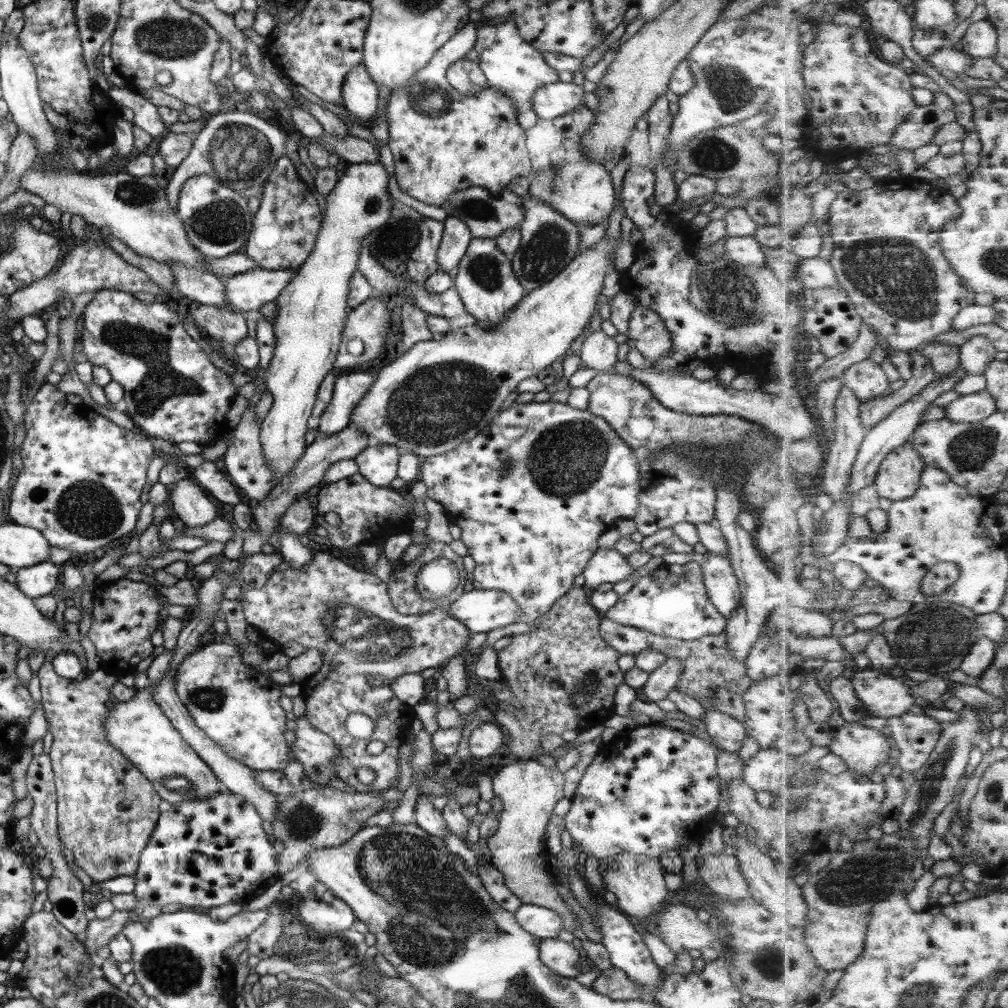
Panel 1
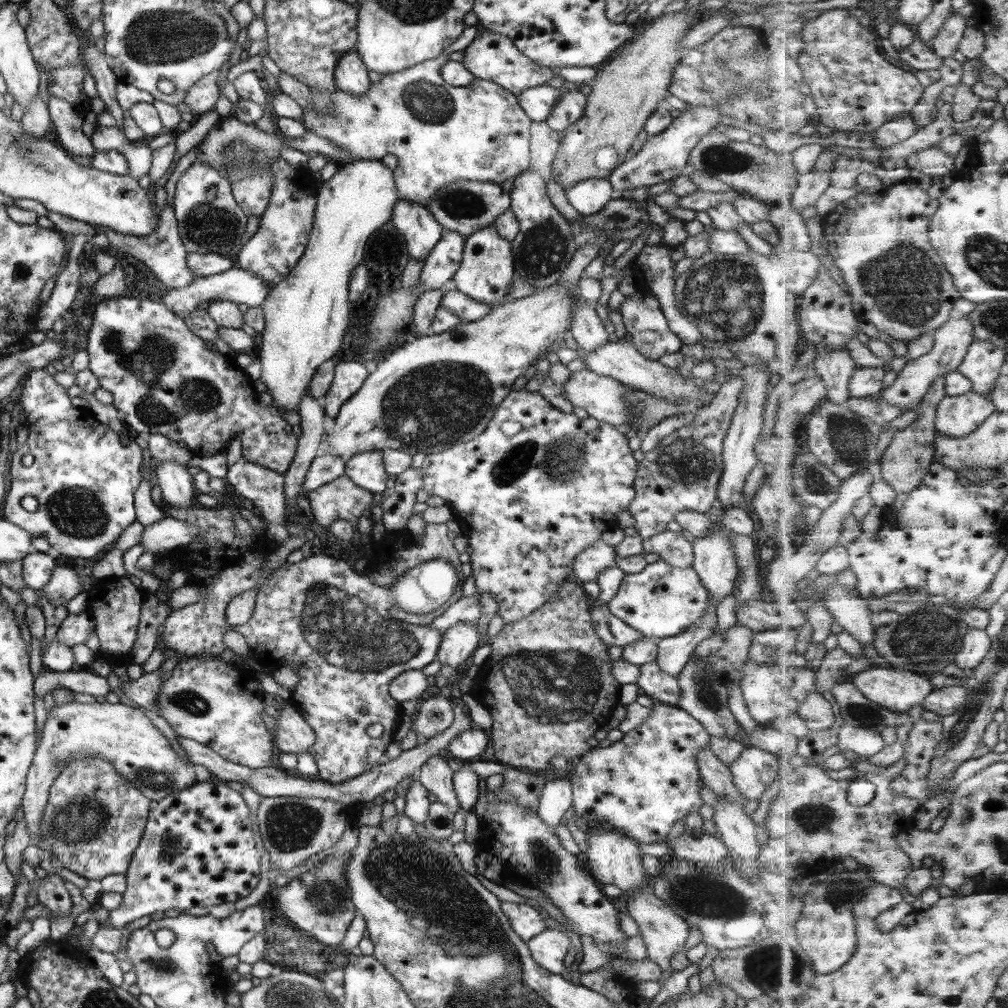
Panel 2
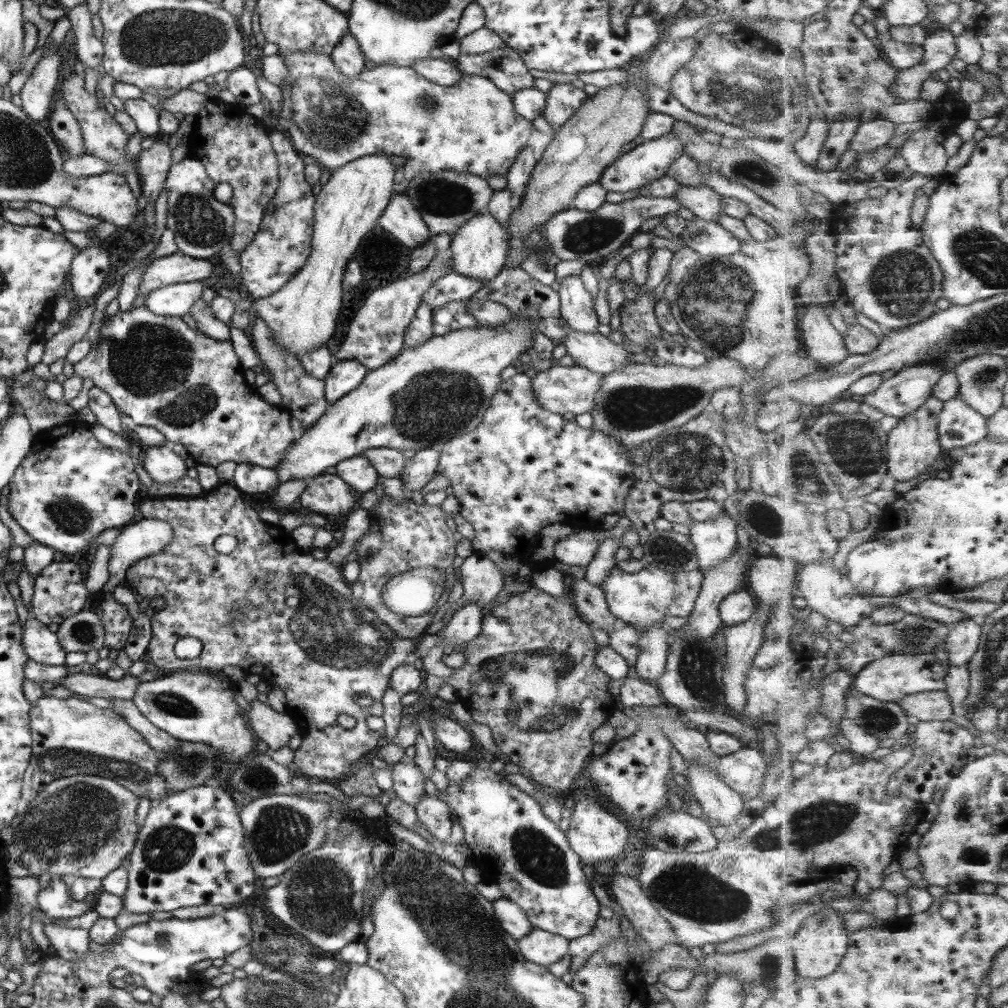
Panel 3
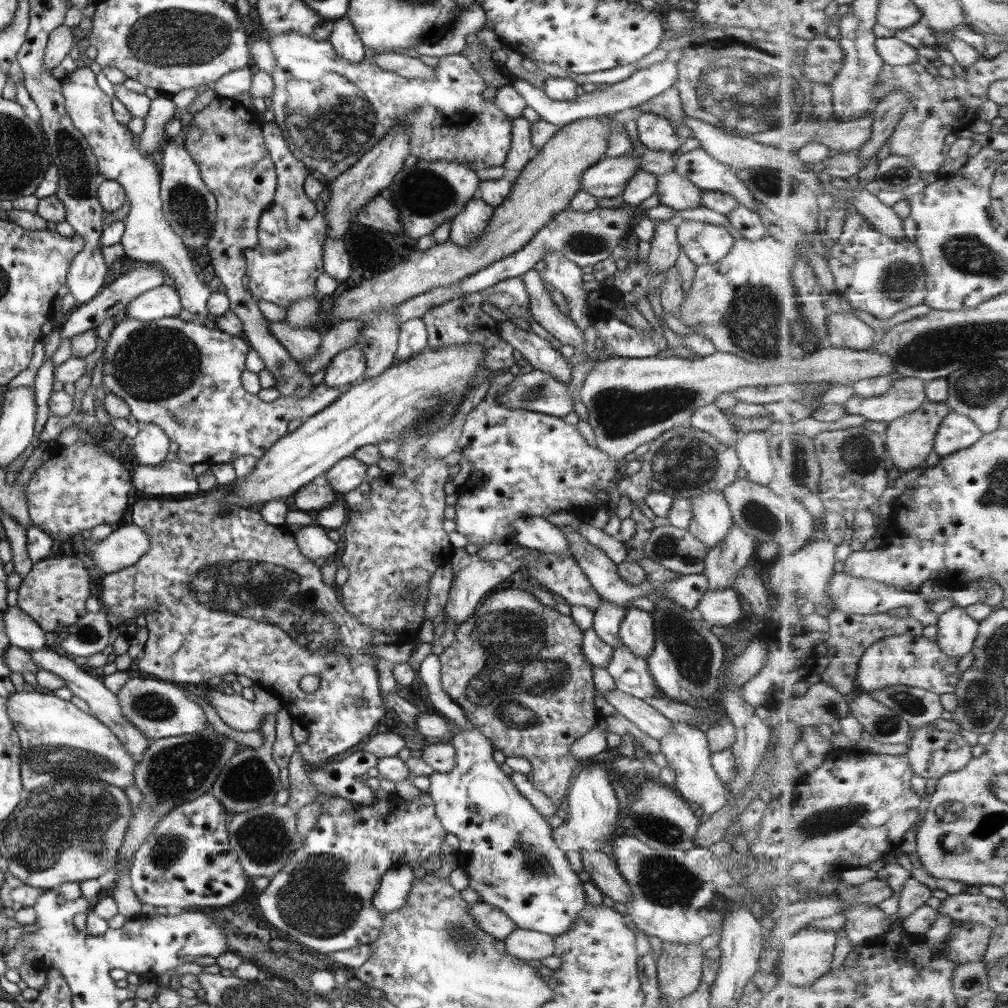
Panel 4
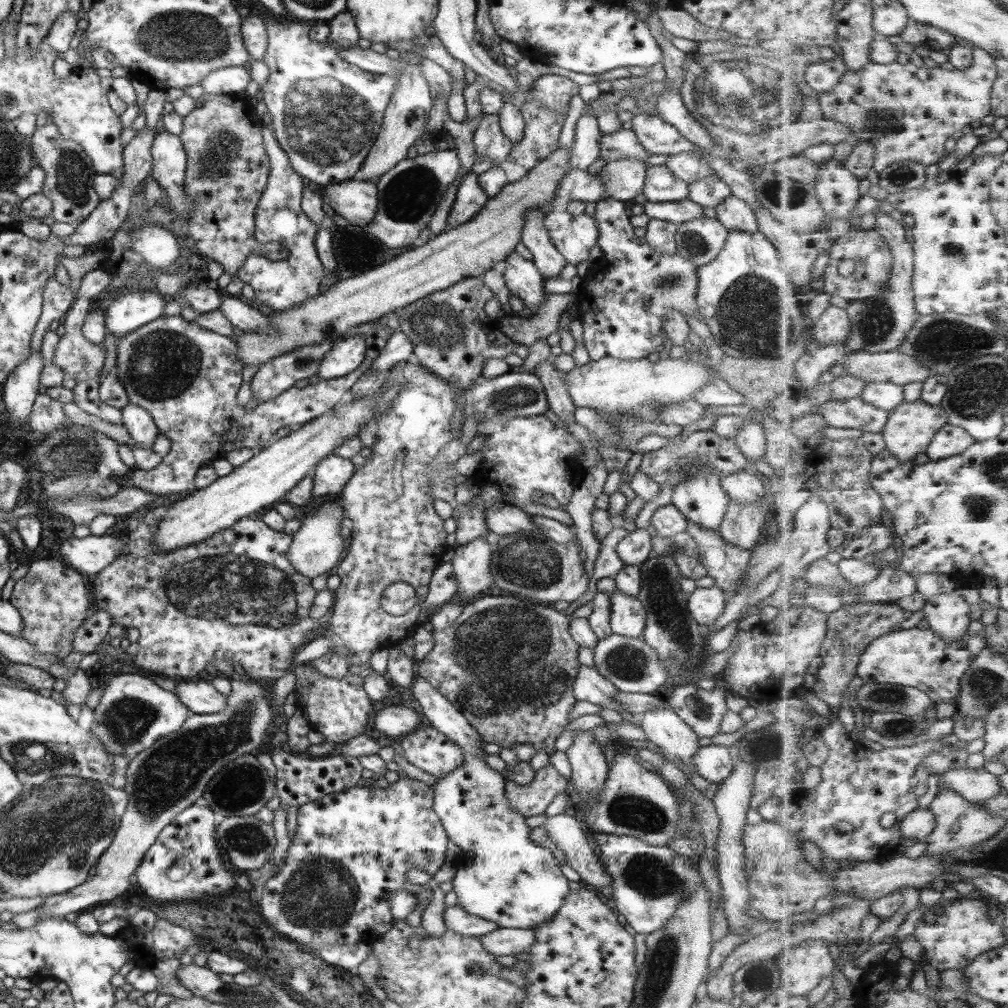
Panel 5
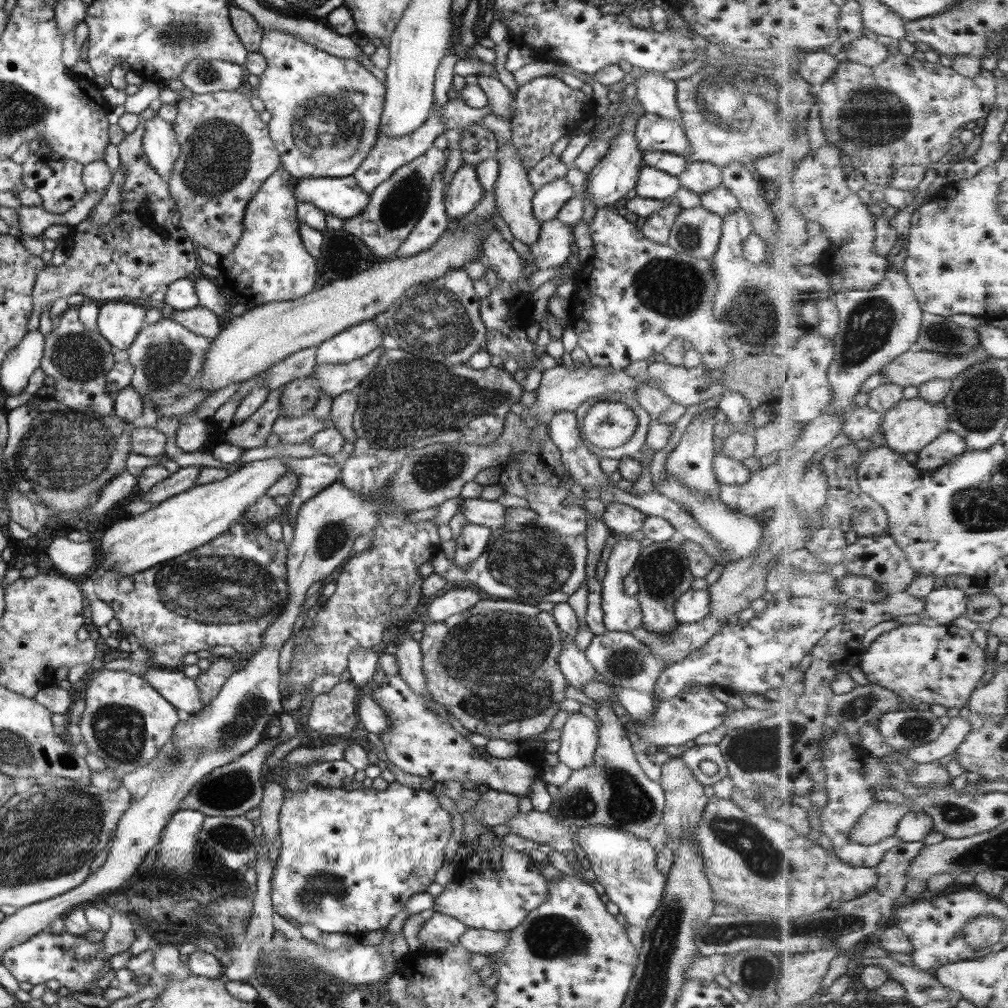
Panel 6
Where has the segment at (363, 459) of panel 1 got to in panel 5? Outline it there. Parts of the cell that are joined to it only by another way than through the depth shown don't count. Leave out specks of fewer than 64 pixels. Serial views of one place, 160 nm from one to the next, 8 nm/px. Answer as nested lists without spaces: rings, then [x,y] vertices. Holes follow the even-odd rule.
[[[327,454],[315,463],[310,472],[312,487],[310,498],[327,496],[327,494],[338,494],[341,487],[346,484],[351,476],[353,465],[350,459],[344,459],[334,454]]]

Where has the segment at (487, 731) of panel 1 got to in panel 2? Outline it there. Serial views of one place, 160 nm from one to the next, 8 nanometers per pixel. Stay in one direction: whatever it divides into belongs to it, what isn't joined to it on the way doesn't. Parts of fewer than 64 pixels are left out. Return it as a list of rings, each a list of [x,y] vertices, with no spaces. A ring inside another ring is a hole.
[[[471,728],[458,732],[451,742],[447,744],[447,751],[460,762],[469,762],[472,758],[483,753],[489,741],[487,741],[486,731],[479,728]]]

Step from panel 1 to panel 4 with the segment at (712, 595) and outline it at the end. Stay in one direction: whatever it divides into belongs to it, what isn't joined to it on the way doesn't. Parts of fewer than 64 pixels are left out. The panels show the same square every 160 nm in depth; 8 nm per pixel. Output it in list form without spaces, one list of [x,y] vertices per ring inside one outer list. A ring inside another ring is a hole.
[[[705,491],[688,498],[691,520],[688,531],[707,548],[721,540],[732,525],[722,491]]]

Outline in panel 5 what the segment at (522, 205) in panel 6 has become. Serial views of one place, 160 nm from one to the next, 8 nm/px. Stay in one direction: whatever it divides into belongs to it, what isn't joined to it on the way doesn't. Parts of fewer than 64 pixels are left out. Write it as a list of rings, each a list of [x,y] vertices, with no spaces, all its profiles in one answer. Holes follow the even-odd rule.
[[[539,209],[524,212],[520,241],[532,254],[530,262],[539,275],[545,280],[556,279],[567,263],[548,239],[548,232],[544,227],[544,215]]]

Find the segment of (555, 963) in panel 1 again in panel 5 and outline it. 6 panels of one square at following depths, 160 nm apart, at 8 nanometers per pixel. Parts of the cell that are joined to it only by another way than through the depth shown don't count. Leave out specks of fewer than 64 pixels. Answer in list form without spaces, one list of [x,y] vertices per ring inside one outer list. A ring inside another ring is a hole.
[[[499,928],[478,937],[485,952],[494,956],[513,956],[524,952],[534,939],[532,929]]]

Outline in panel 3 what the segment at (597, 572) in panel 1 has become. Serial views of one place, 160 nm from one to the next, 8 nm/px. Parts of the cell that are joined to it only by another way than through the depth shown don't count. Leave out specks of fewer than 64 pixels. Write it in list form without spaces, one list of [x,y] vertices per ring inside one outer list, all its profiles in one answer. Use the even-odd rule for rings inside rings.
[[[577,528],[575,532],[557,540],[553,546],[553,562],[569,566],[587,566],[601,543],[591,534]]]

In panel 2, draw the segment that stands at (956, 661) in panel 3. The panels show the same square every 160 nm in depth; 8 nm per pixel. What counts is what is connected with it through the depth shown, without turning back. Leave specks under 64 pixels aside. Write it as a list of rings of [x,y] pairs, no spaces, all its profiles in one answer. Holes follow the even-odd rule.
[[[971,628],[963,637],[963,650],[956,654],[955,664],[958,668],[972,669],[984,661],[992,649],[992,640],[983,629]]]

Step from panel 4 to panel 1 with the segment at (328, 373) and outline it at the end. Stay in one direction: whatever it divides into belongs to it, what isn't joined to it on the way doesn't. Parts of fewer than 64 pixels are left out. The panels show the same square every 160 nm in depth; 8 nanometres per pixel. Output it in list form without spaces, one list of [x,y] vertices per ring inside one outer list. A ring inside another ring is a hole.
[[[360,370],[339,373],[334,380],[331,401],[325,411],[319,416],[318,428],[323,434],[339,432],[345,425],[349,425],[349,418],[355,406],[368,386],[375,380],[375,376]]]

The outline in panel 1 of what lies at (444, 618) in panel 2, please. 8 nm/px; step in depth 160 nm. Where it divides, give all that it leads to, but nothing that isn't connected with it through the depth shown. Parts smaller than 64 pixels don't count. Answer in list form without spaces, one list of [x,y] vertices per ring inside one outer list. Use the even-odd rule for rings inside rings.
[[[472,589],[467,592],[463,591],[455,601],[449,604],[446,613],[460,622],[470,634],[487,633],[493,628],[507,626],[514,620],[518,622],[518,607],[514,606],[514,602],[508,594],[497,590]]]

